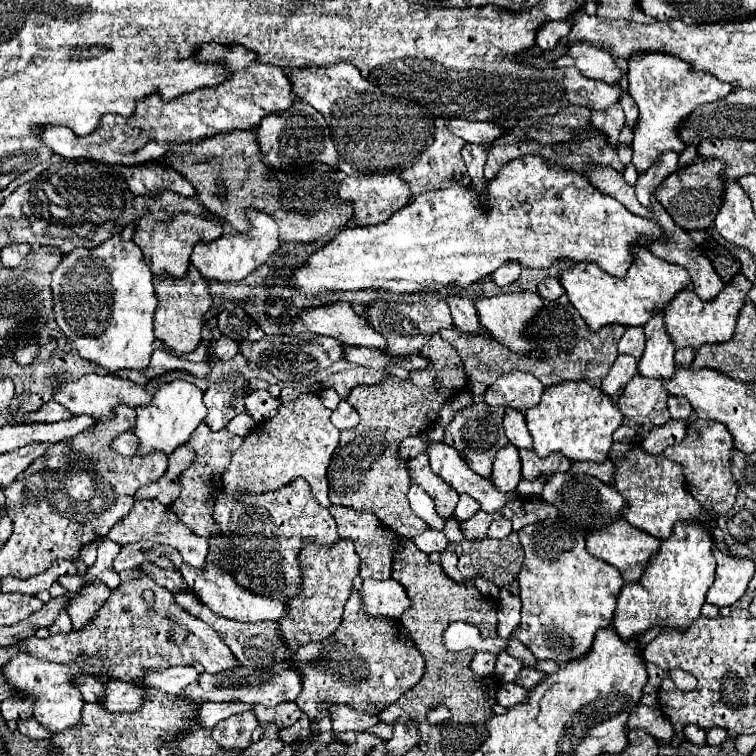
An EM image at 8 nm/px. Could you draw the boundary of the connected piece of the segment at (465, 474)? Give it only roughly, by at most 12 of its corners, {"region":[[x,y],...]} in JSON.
{"region":[[430,444],[430,468],[482,510],[516,500],[474,474],[448,444]]}

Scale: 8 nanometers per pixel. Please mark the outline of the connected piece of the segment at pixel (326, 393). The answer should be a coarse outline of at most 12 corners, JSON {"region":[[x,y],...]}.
{"region":[[334,389],[320,393],[323,404],[332,411],[341,401]]}

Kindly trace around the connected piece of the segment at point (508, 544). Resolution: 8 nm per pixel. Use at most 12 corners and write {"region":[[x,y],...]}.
{"region":[[518,534],[450,542],[440,566],[456,582],[484,576],[518,594]]}

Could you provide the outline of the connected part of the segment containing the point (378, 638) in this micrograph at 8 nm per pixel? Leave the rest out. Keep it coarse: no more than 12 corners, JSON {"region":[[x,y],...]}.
{"region":[[364,616],[300,646],[296,704],[314,734],[330,708],[376,716],[414,688],[424,658],[402,622]]}

